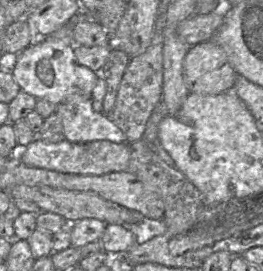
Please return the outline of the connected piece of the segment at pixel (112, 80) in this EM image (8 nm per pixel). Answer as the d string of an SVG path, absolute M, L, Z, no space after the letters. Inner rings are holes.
M113 47L107 62L96 72L97 78L106 82L103 100L103 114L110 115L116 102L119 86L126 71L130 57L119 47Z

